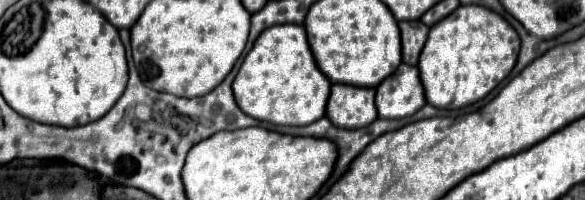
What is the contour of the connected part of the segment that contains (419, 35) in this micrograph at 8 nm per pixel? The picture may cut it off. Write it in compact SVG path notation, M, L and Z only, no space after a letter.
M401 21L401 47L403 47L403 63L407 65L417 65L421 49L425 45L429 27L423 25L421 21Z

